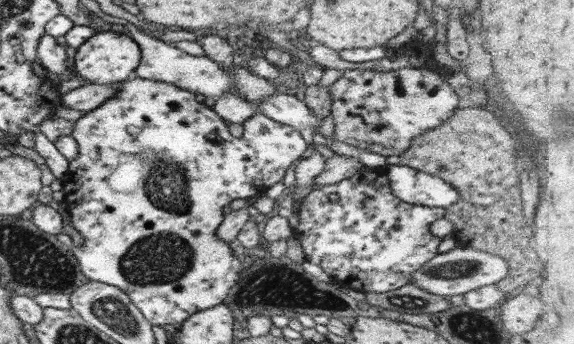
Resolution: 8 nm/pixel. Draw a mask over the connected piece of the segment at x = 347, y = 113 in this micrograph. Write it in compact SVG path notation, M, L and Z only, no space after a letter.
M352 68L343 71L343 76L328 86L331 95L331 110L335 124L334 138L339 142L357 146L367 152L375 152L381 156L400 155L409 145L415 136L423 136L425 132L437 128L439 123L448 119L456 108L465 105L447 83L447 73L433 72L424 68L399 68L391 71L360 70Z

